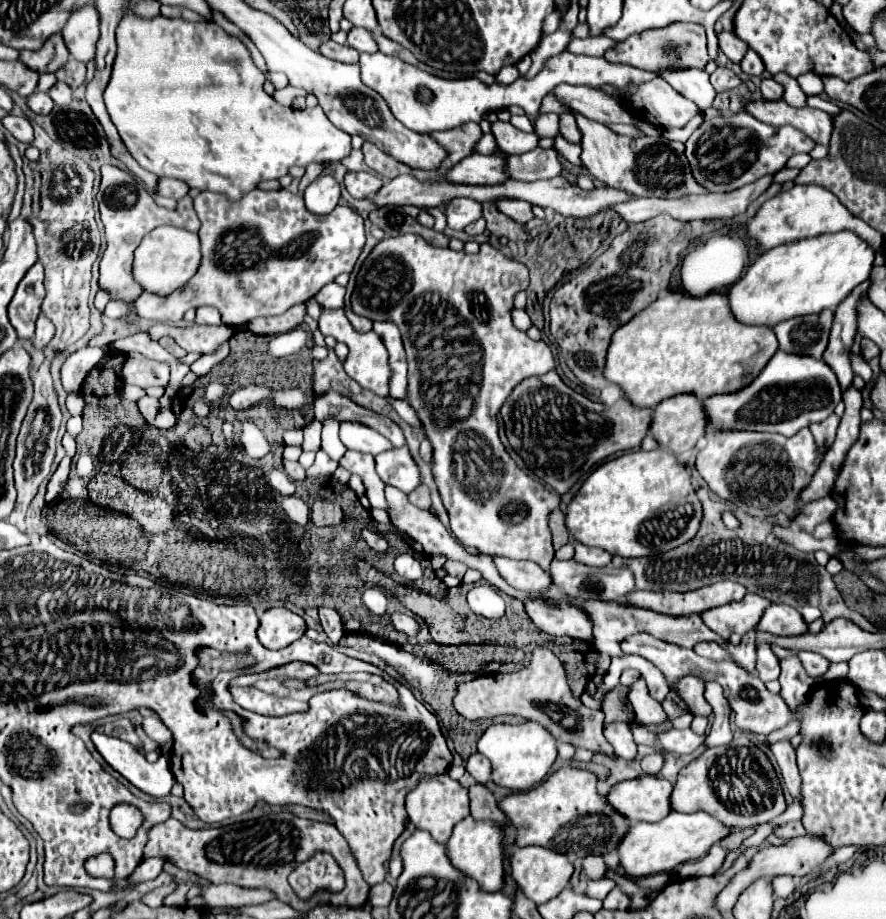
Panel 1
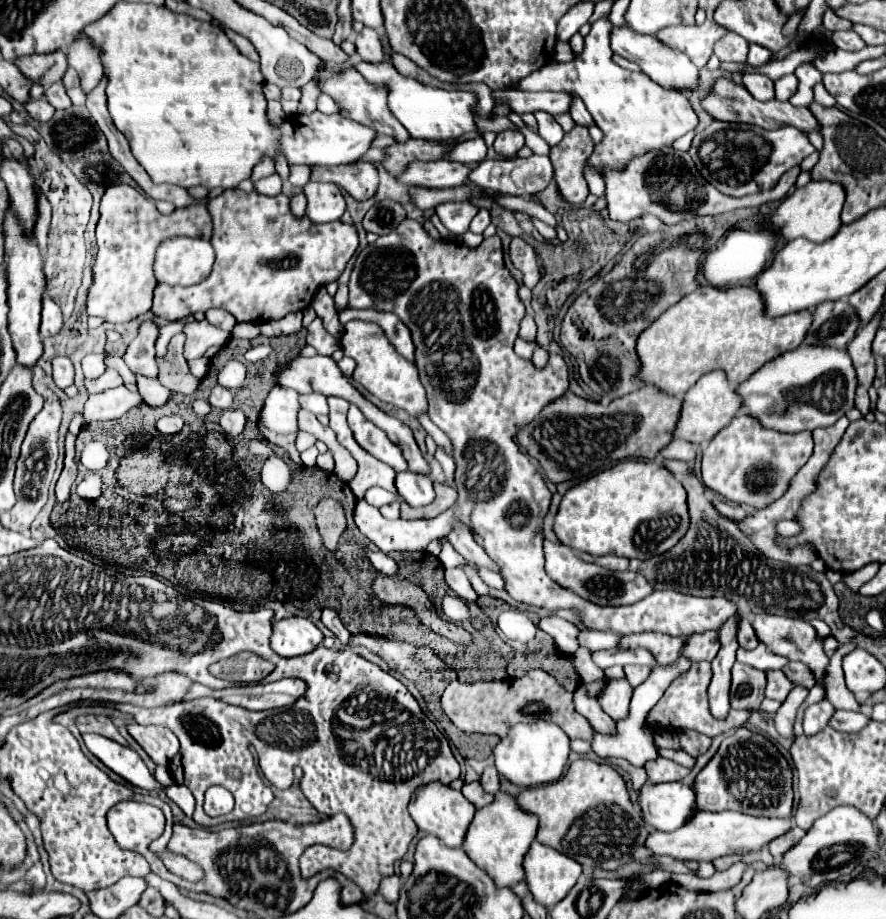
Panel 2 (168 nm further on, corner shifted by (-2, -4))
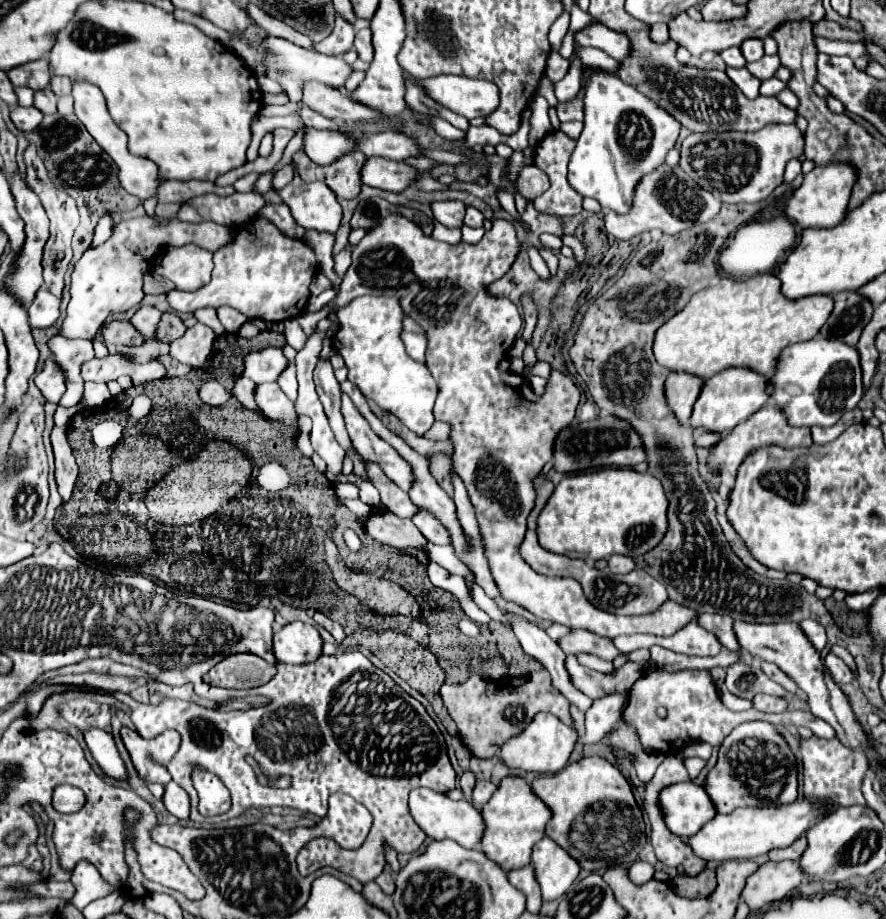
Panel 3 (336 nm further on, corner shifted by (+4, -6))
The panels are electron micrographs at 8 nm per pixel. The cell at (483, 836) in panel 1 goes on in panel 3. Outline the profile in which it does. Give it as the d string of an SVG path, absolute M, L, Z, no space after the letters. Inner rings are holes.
M504 777L492 799L482 807L484 835L480 839L480 851L504 871L526 867L530 863L532 845L544 837L548 817L548 807L532 795L532 789L524 779Z

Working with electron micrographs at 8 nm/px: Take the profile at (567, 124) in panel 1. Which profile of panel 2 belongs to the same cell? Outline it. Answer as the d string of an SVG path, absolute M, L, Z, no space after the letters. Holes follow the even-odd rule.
M576 125L564 139L550 147L550 161L554 165L554 179L560 197L566 203L584 203L590 195L584 179L584 163L592 155L594 143L586 127Z

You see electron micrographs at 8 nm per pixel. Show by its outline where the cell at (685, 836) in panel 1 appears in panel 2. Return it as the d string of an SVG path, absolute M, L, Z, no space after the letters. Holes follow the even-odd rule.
M698 811L684 827L672 831L672 833L650 833L646 839L646 847L654 851L654 855L670 855L674 859L686 861L714 861L724 855L746 855L750 851L758 851L764 845L768 845L774 837L780 837L792 827L792 819L770 819L770 817L750 817L744 813L734 811Z

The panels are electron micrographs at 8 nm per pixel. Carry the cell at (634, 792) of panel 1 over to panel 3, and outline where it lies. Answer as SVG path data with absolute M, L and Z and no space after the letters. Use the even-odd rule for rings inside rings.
M692 781L664 787L658 795L658 803L662 807L666 827L678 837L694 835L708 819L712 819L712 815L716 815L704 787Z

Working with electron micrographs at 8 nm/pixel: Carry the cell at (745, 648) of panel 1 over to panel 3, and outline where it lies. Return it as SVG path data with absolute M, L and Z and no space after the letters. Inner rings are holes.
M702 613L700 625L704 625L708 631L712 631L724 649L740 651L740 643L734 633L734 619L730 615L718 615L718 613Z

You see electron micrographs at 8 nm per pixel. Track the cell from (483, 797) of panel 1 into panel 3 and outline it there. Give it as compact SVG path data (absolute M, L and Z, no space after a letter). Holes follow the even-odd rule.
M462 775L460 778L460 787L462 787L462 795L466 801L472 803L472 789L475 787L475 775Z

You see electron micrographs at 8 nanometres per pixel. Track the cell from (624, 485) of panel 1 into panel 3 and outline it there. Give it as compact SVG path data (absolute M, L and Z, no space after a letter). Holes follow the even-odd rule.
M602 467L564 477L538 517L538 541L552 553L578 559L606 559L614 553L640 557L654 549L668 531L668 495L660 481L631 468Z

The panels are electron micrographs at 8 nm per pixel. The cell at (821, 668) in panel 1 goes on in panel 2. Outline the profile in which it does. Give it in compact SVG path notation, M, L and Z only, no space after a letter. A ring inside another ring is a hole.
M788 663L782 671L784 671L784 675L786 675L794 685L804 685L806 689L812 689L812 687L814 687L812 671L810 671L806 665L800 665L800 663Z

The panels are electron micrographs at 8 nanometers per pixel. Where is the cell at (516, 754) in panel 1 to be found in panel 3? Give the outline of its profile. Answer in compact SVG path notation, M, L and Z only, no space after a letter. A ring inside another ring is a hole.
M538 713L520 735L510 737L502 745L500 757L504 765L510 769L522 769L532 773L558 773L568 763L570 753L576 745L576 739L578 739L578 733L566 727L564 723L560 723L560 719L556 719L552 713Z

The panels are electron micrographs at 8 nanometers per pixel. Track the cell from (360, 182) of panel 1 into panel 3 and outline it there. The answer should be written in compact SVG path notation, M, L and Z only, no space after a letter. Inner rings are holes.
M298 151L294 155L294 167L302 181L322 181L340 199L356 199L360 195L360 189L362 189L360 173L364 163L366 163L366 155L360 155L360 153L344 155L328 167L320 167L312 163L304 155L304 151Z

